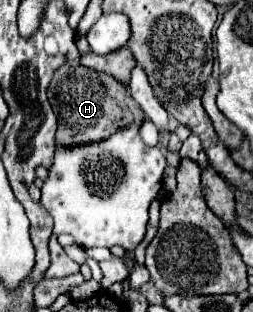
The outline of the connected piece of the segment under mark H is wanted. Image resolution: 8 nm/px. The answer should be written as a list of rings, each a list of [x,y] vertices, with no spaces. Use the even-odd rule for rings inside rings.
[[[61,66],[57,70],[57,80],[51,82],[47,98],[57,114],[57,134],[55,144],[63,148],[85,146],[109,138],[113,132],[141,126],[145,122],[145,112],[129,94],[129,88],[117,78],[103,72],[93,72],[85,66]]]

